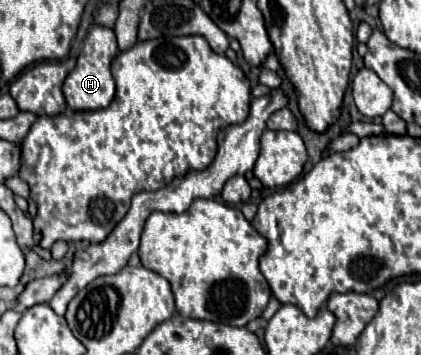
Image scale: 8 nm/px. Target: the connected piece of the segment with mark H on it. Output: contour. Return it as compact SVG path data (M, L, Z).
M93 25L83 43L83 57L77 57L75 69L67 75L63 83L63 95L67 107L73 111L95 111L103 109L111 103L115 95L115 81L111 75L111 61L117 55L117 41L113 29L105 29L101 25Z

